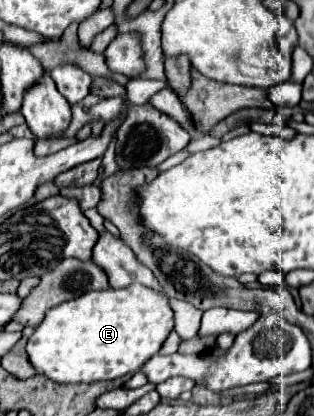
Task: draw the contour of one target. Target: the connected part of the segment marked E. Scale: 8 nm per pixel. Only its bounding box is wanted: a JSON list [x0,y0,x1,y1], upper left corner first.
[26,284,174,384]

